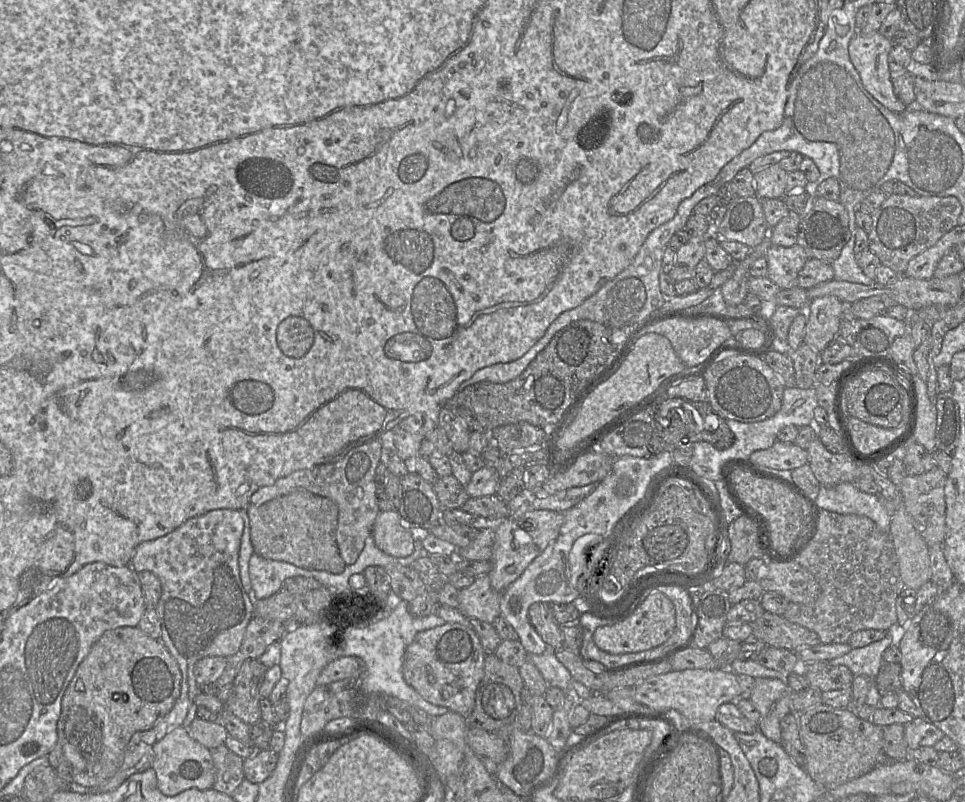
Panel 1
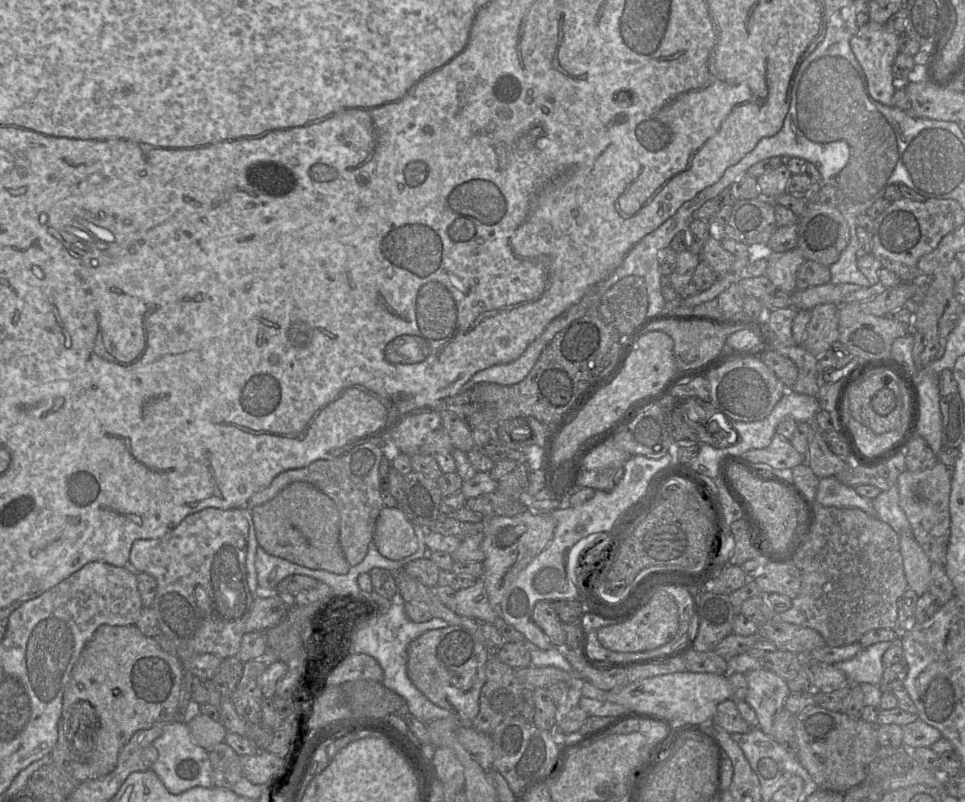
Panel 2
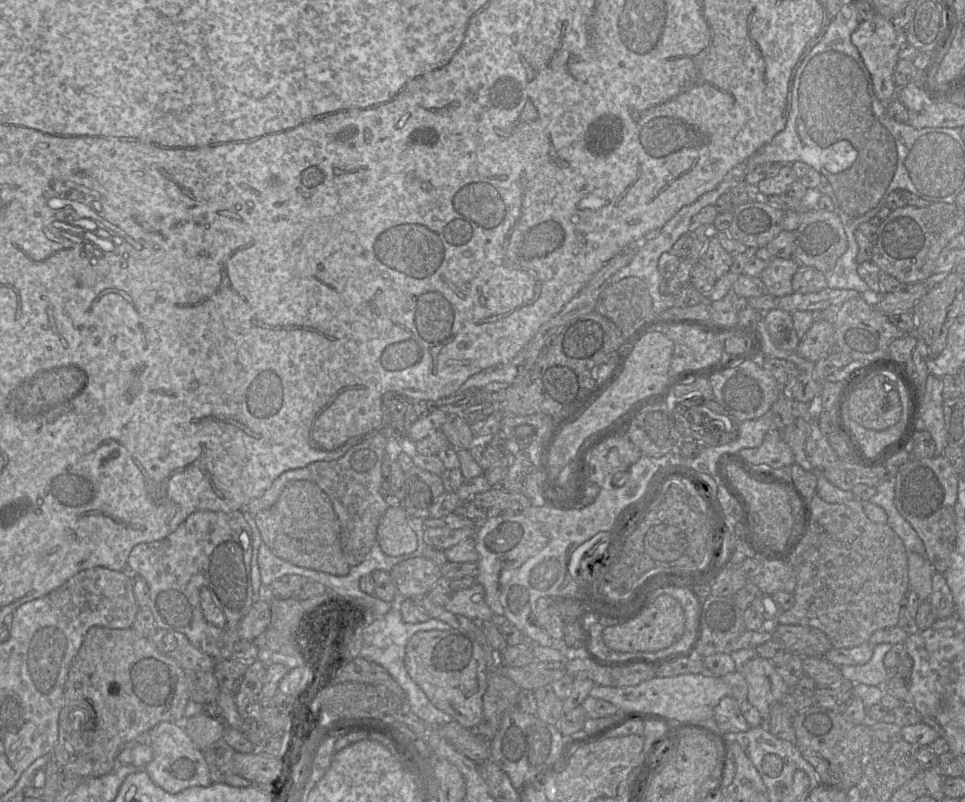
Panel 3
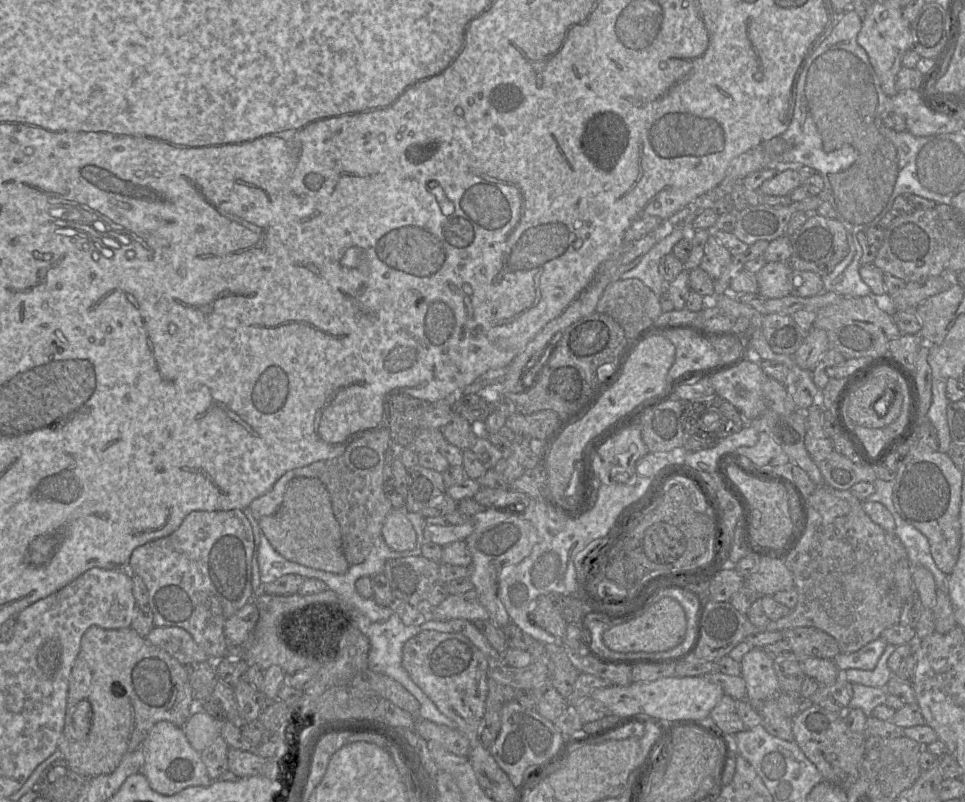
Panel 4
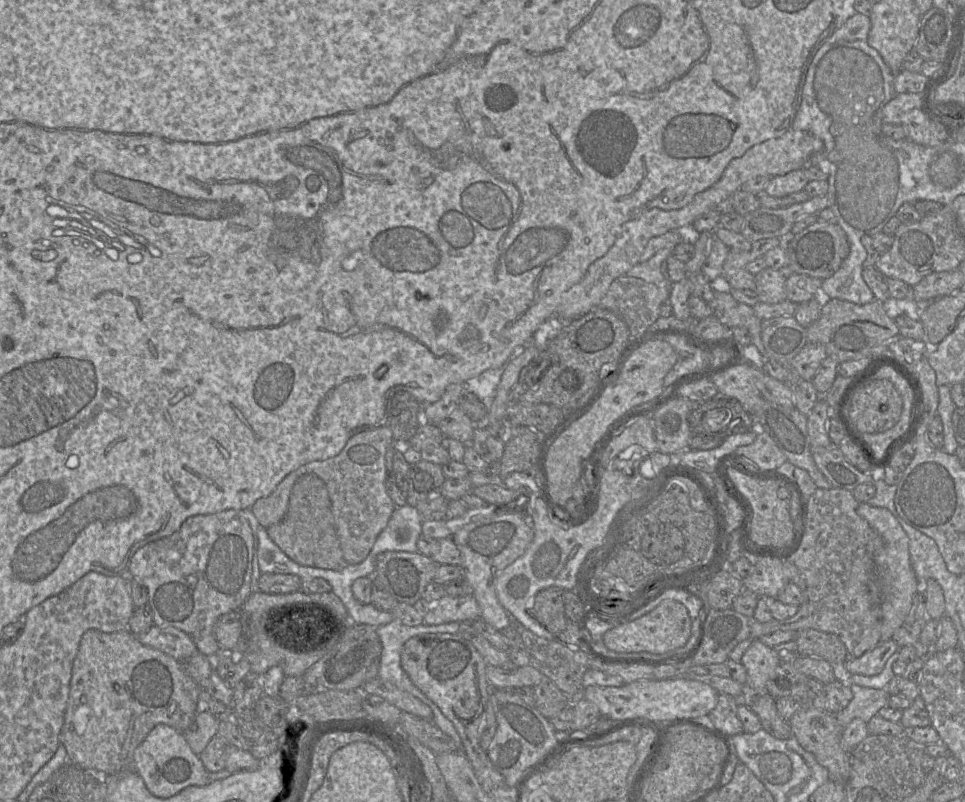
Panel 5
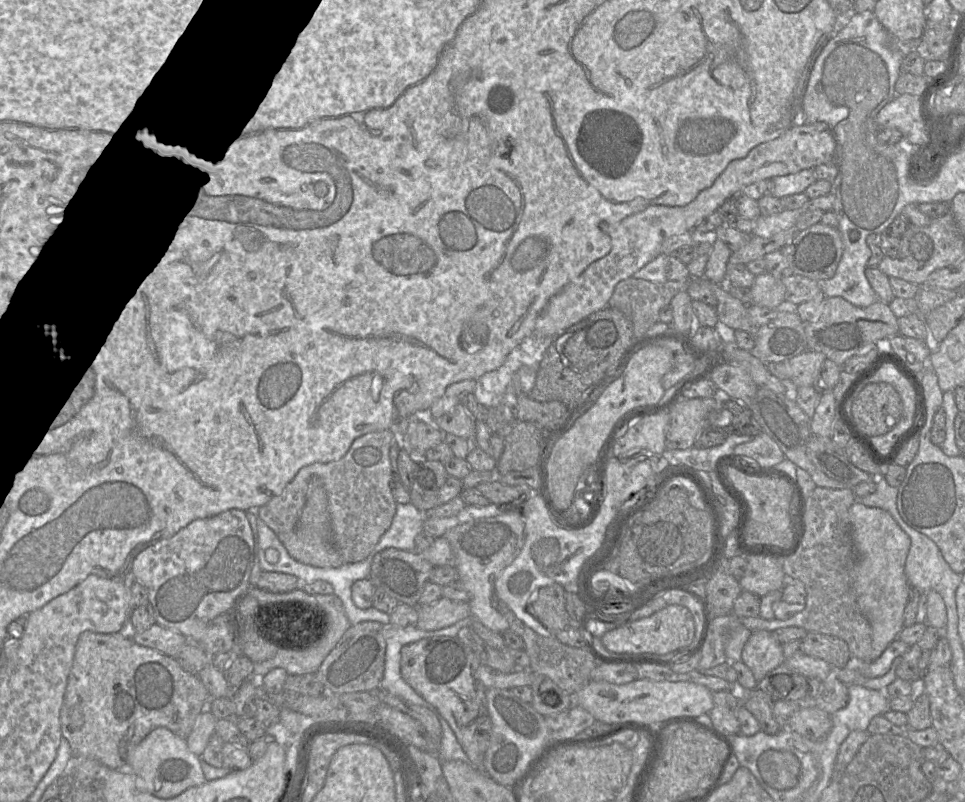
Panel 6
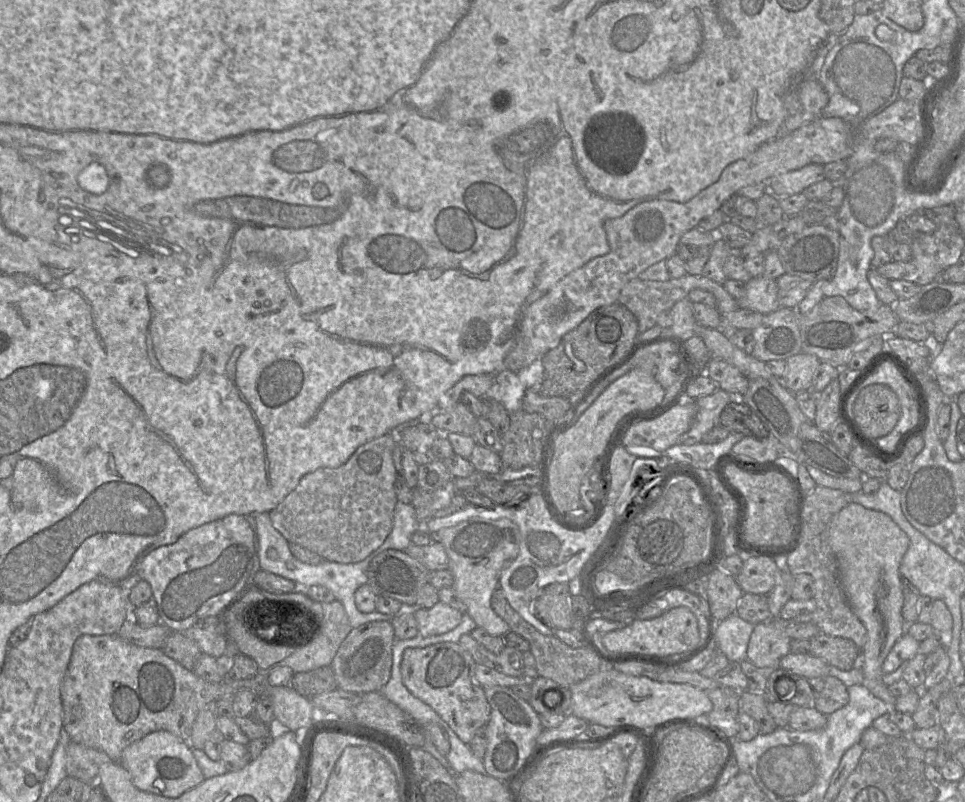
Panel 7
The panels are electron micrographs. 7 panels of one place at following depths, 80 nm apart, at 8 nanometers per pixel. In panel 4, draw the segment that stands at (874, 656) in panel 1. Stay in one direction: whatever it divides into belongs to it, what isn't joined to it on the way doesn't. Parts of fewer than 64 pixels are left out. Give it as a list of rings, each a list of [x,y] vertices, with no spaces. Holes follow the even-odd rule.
[[[887,644],[873,670],[848,669],[842,672],[842,679],[851,684],[862,684],[868,687],[885,689],[892,674],[894,674],[888,667],[888,659],[895,648],[896,646]]]

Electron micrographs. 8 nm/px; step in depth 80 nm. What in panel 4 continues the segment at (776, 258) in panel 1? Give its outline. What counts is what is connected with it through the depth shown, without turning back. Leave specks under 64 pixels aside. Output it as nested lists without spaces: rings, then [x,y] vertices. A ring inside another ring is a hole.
[[[768,262],[756,274],[759,294],[766,299],[778,299],[790,295],[792,268],[784,262]]]

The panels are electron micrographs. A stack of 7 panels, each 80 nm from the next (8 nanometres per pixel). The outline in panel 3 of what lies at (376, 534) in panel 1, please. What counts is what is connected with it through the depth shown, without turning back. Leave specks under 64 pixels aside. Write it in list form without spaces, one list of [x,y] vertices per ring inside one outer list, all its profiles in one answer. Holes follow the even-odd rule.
[[[402,507],[387,508],[378,525],[377,542],[382,552],[391,557],[410,554],[417,549],[417,534]]]

